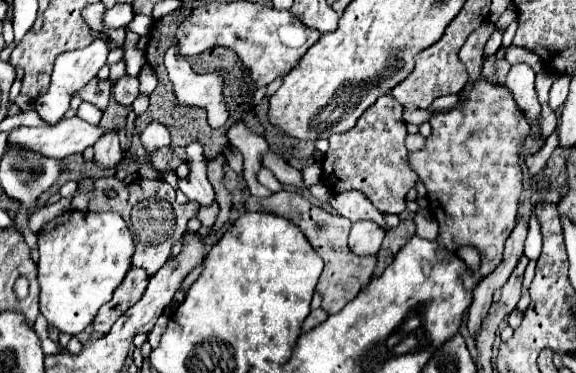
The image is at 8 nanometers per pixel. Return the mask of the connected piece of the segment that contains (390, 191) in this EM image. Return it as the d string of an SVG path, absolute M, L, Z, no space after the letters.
M387 94L363 112L355 128L329 136L329 152L323 160L321 180L329 192L355 188L365 192L379 212L401 214L405 210L405 194L415 186L417 174L407 164L407 148L403 144L407 130L401 112L403 106Z

